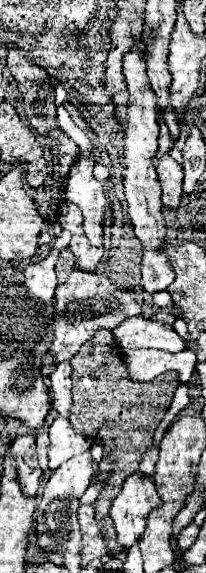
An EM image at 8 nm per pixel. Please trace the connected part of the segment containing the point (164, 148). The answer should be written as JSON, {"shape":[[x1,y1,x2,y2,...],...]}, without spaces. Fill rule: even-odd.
{"shape":[[159,111,159,151,157,151,157,157,167,155,173,149,173,145,175,145,175,139,169,135,169,127,163,121,163,113]]}

